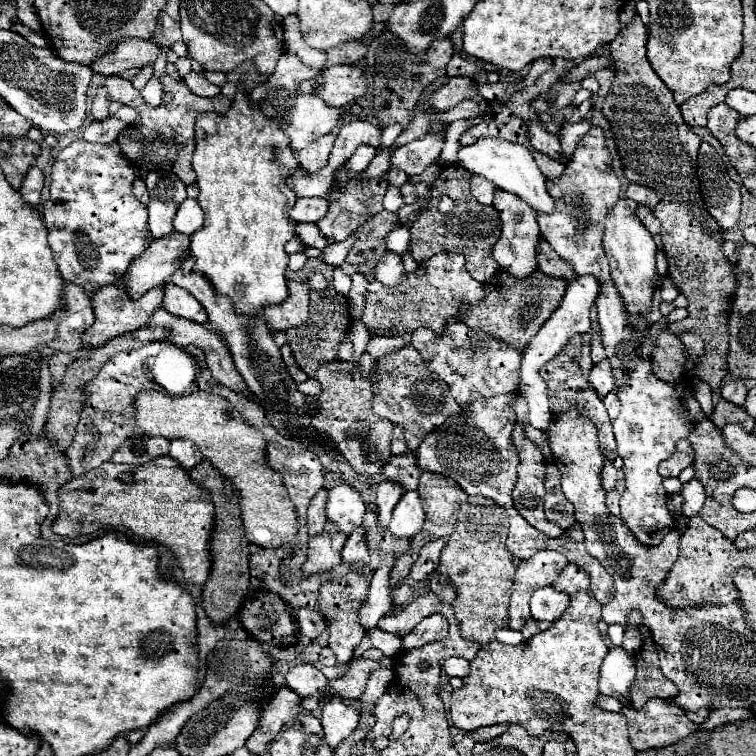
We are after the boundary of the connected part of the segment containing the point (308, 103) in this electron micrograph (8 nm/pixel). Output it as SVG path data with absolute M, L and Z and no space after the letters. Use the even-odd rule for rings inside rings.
M283 53L275 71L271 73L271 77L265 83L259 83L249 93L249 101L253 107L263 111L265 117L273 117L279 121L279 125L281 125L283 133L289 137L289 143L293 149L305 149L305 145L313 143L323 133L329 133L337 123L343 123L343 119L341 119L343 109L335 109L335 107L325 105L325 101L317 95L299 93L301 81L317 77L317 75L319 75L317 69L303 65L293 53Z

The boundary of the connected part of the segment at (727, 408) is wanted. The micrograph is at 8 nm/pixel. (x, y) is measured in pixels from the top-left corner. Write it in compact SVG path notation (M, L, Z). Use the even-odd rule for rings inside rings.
M721 399L721 401L715 405L715 409L713 409L713 413L711 413L711 421L713 421L719 429L721 429L725 423L739 423L745 431L751 431L751 429L755 427L755 419L749 417L743 407L737 407L737 405L733 405L733 403L725 401L725 399Z

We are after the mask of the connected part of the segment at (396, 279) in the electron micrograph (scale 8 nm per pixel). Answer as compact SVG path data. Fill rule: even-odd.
M387 251L385 257L375 267L375 279L389 287L401 283L405 279L405 267L403 267L401 256Z

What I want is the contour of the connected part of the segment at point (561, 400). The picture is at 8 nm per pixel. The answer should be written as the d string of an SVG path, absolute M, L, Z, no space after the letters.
M581 335L571 337L571 339L567 341L565 349L563 349L557 357L553 357L553 359L541 369L541 377L545 379L547 389L549 389L551 411L553 411L553 413L559 413L561 409L565 409L565 407L569 407L569 405L577 405L583 413L587 413L587 417L589 417L589 419L597 425L597 429L599 429L599 443L601 443L603 455L605 455L609 461L613 461L613 465L615 465L617 469L621 469L621 467L623 467L623 461L621 461L621 457L619 457L617 451L615 451L617 443L615 443L615 437L613 437L613 431L611 431L611 421L609 421L607 409L605 409L603 401L597 397L595 389L589 387L589 383L585 381L585 377L581 375L581 369L579 369L579 353L581 353L581 347L583 347Z

